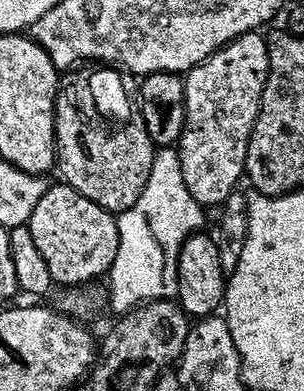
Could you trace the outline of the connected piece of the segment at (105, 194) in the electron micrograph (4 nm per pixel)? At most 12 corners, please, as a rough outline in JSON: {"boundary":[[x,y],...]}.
{"boundary":[[112,67],[56,90],[63,184],[113,215],[138,203],[154,152]]}

